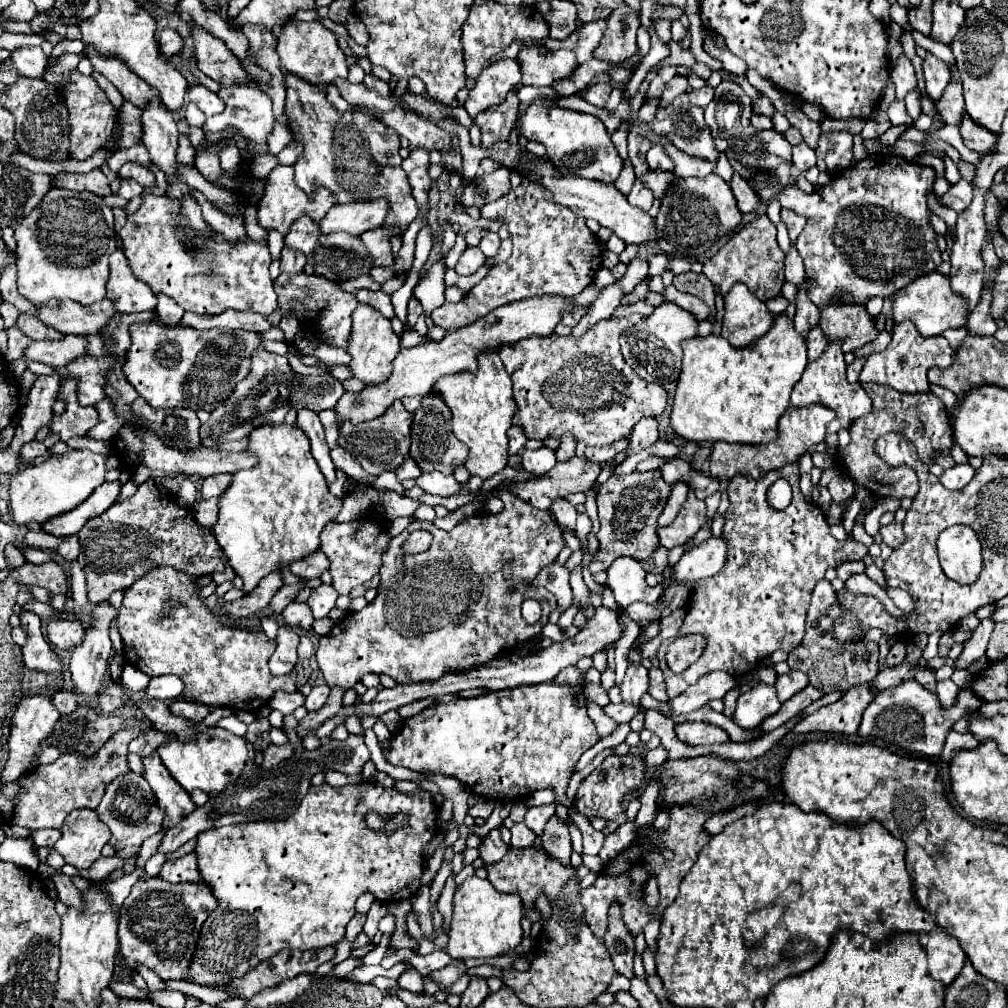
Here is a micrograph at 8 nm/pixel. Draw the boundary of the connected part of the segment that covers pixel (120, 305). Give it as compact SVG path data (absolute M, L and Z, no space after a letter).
M117 249L109 257L109 267L111 275L107 281L107 299L115 301L119 313L147 311L157 305L155 293L131 273L123 251Z

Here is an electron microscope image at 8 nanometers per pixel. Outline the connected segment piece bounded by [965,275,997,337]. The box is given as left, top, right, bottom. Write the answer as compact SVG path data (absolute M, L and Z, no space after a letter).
M995 275L989 279L989 285L987 289L983 291L983 297L979 301L979 305L975 307L975 311L969 315L965 327L967 331L977 337L977 335L993 335L997 331L997 325L993 321L993 317L989 315L989 305L991 305L991 285L993 285L993 279Z

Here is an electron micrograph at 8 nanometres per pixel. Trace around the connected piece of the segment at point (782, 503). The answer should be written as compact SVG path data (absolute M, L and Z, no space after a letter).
M779 479L775 481L769 491L767 491L767 501L769 505L773 505L775 509L785 509L791 503L791 487L787 483L787 479Z

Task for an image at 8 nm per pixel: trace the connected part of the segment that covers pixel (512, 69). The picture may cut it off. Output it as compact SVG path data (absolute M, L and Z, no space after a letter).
M501 59L489 65L477 79L477 85L469 91L465 109L471 117L477 117L479 111L499 105L505 101L507 93L521 83L521 67L517 59Z

